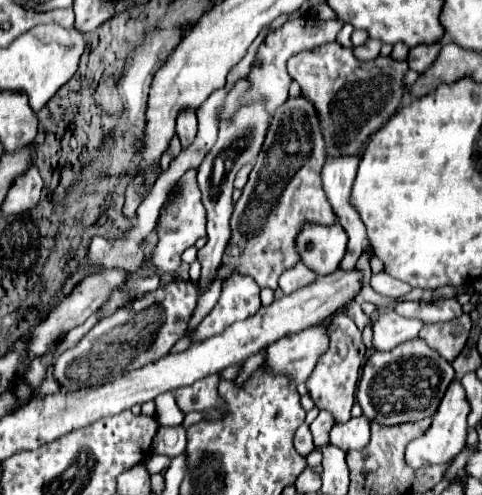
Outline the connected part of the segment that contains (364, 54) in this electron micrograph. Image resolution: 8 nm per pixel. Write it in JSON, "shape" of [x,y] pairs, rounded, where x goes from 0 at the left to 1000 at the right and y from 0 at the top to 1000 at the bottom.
{"shape":[[[763,79],[755,91],[734,95],[734,111],[739,111],[747,123],[772,123],[772,119],[784,115],[788,95],[793,95],[793,87],[784,87],[780,79]]]}

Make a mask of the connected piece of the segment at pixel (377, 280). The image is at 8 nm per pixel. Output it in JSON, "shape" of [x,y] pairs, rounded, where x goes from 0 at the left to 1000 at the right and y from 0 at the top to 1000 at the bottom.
{"shape":[[[780,552],[780,556],[772,556],[772,584],[780,592],[797,596],[797,600],[834,600],[855,580],[817,564],[817,560],[809,560],[809,556],[801,556],[801,552]]]}

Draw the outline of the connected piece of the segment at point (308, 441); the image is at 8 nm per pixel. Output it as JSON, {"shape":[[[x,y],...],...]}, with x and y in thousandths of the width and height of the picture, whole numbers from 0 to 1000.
{"shape":[[[631,855],[618,871],[614,871],[614,883],[610,883],[610,903],[614,903],[614,911],[618,911],[627,923],[635,923],[635,919],[651,907],[647,879],[643,879],[643,867],[639,867],[639,859],[635,859],[635,855]]]}

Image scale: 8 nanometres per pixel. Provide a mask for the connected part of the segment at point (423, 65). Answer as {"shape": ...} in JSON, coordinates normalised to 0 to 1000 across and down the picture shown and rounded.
{"shape":[[[900,87],[900,91],[867,91],[859,99],[851,99],[851,111],[846,111],[846,135],[863,147],[880,147],[896,127],[900,119],[909,115],[913,107],[913,87]]]}

